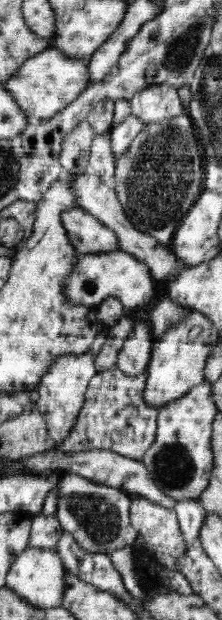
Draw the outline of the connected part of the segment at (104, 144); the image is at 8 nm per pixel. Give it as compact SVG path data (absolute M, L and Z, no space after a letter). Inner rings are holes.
M110 133L96 135L91 144L88 173L97 175L106 185L113 186L115 182L117 156L111 149Z

